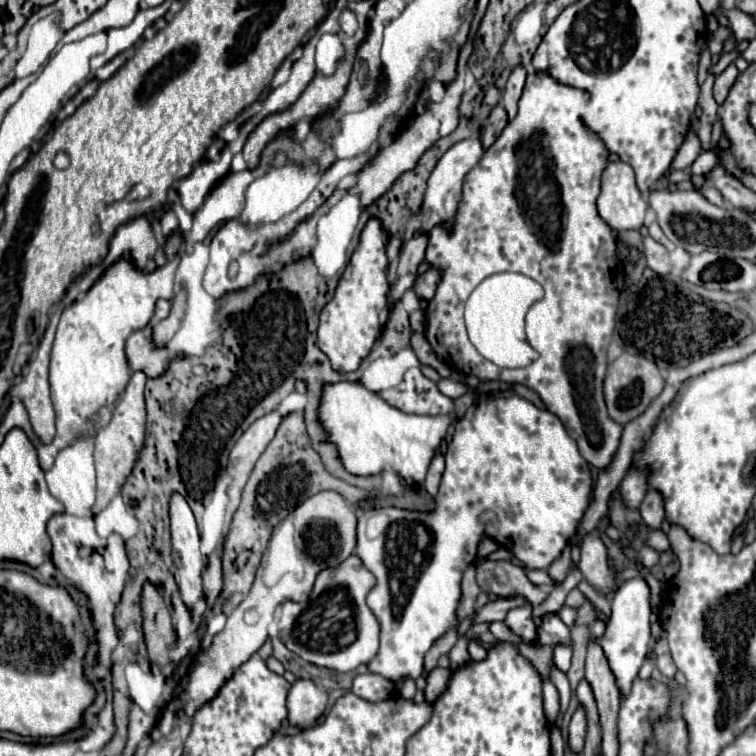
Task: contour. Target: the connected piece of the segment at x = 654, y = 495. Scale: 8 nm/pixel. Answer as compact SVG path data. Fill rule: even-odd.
M648 489L642 505L640 505L640 513L642 513L642 523L646 523L652 529L658 529L664 521L664 501L662 495L656 489Z

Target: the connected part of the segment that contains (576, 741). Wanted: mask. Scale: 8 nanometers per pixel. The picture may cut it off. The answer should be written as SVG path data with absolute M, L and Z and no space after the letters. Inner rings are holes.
M578 707L578 711L572 715L570 727L568 727L570 735L568 735L568 745L574 753L582 753L584 749L584 737L586 737L586 713L582 707Z

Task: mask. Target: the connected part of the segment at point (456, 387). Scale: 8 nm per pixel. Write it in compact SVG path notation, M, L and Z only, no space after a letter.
M440 379L438 381L438 389L444 395L452 397L452 399L456 399L456 397L460 397L460 395L464 395L468 391L468 387L464 383L458 383L458 381L452 381L452 379Z

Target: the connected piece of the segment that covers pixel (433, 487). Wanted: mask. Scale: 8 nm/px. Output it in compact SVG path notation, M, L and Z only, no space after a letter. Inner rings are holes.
M438 449L438 451L434 453L434 457L432 457L432 463L430 463L430 469L428 469L428 475L426 475L426 491L428 491L432 497L434 497L436 491L438 491L442 473L444 473L444 455L442 455L440 449Z

